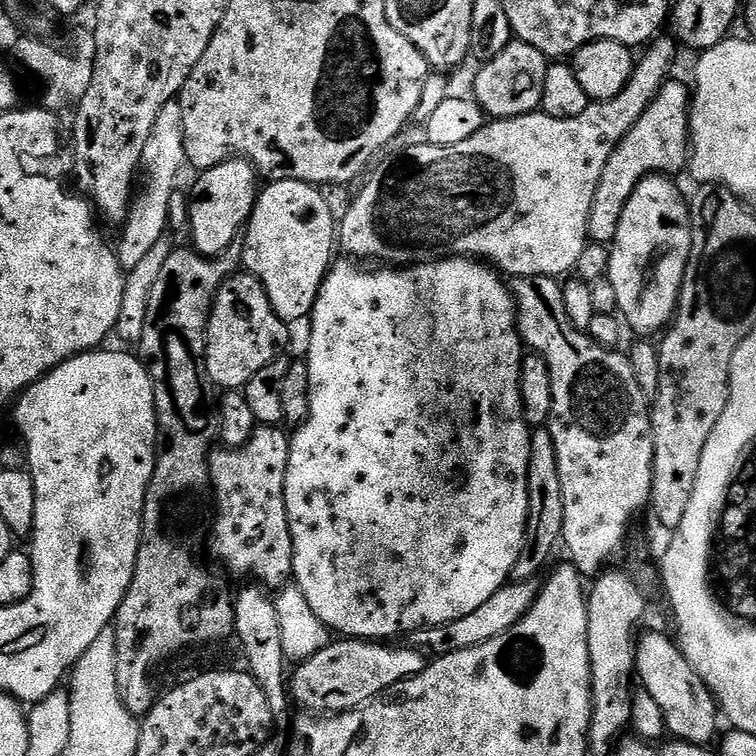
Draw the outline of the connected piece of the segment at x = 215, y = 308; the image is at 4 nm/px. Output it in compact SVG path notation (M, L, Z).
M247 270L237 271L228 277L220 289L216 291L216 299L212 301L212 312L208 315L208 335L204 346L204 365L208 371L207 379L220 390L240 390L245 384L262 370L262 366L270 366L281 355L280 352L288 344L289 325L278 314L274 314L274 306L270 306L270 298L257 276Z

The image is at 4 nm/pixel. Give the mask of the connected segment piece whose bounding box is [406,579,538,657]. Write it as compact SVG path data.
M535 579L509 582L498 590L498 594L493 594L488 601L482 602L482 606L478 606L478 610L466 614L466 618L458 618L454 622L445 624L429 624L421 628L419 632L407 633L407 643L425 654L432 651L431 655L437 657L490 642L490 638L510 630L510 626L518 623L531 610L536 601L537 591L538 584Z

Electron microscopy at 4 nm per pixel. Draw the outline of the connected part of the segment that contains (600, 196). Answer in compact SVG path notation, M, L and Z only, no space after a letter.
M675 78L665 80L655 98L646 106L642 118L634 122L634 126L624 135L614 154L610 154L606 170L602 170L602 178L598 182L598 190L594 190L594 202L590 206L589 241L611 245L612 239L616 237L616 223L620 221L622 210L638 182L645 176L685 171L690 159L689 111L689 85L679 84Z

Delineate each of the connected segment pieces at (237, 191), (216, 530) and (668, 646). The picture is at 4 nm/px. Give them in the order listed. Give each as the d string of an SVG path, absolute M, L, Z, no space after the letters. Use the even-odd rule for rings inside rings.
M229 158L215 164L212 168L205 168L199 173L200 176L192 184L192 193L187 193L188 219L187 227L192 227L191 247L199 252L201 256L216 256L225 252L230 245L241 235L242 229L247 225L248 219L252 216L252 208L256 204L258 187L258 173L247 160L243 158Z
M260 426L241 448L220 446L208 453L214 497L210 552L234 575L253 576L268 590L285 587L292 575L292 535L284 497L292 442L283 430Z
M648 632L637 639L636 645L636 676L639 677L643 691L648 692L654 702L662 709L665 729L672 732L677 741L686 744L699 744L701 746L711 745L717 739L716 736L716 716L718 720L718 705L712 691L706 686L706 682L696 673L694 666L684 656L679 643L676 643L663 636L660 632Z

